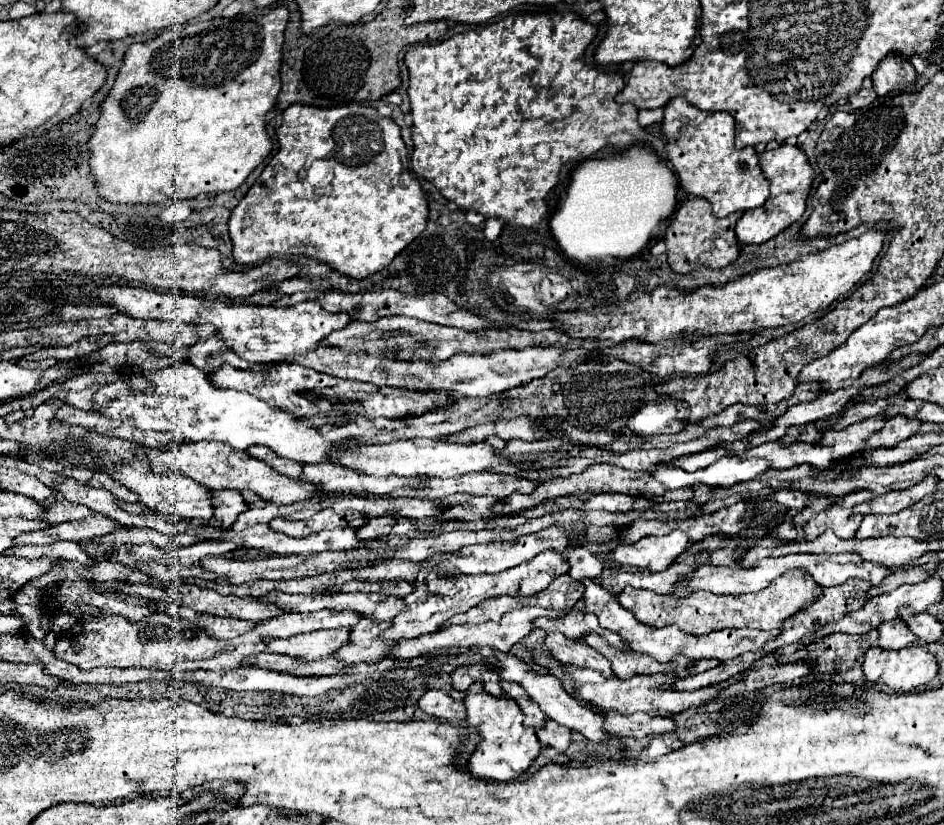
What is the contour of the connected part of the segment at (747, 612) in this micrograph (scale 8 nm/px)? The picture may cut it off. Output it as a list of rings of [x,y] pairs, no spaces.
[[[791,569],[785,575],[773,579],[765,589],[749,595],[715,595],[711,591],[695,591],[685,597],[669,597],[627,585],[621,593],[617,593],[617,601],[645,625],[651,627],[677,625],[681,631],[695,633],[699,637],[721,629],[741,629],[741,627],[767,629],[767,631],[777,629],[781,621],[789,617],[789,613],[795,613],[797,609],[809,605],[809,601],[815,601],[821,589],[823,587],[817,585],[807,571]]]

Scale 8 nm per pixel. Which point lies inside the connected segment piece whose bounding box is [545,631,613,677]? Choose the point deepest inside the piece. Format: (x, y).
(569, 651)

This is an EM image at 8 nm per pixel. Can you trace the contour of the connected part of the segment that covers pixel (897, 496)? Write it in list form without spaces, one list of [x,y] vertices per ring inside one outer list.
[[[921,483],[913,485],[905,491],[891,491],[885,495],[879,495],[875,499],[871,499],[869,503],[863,503],[857,507],[859,513],[867,515],[867,513],[881,513],[881,515],[891,515],[891,513],[899,513],[903,509],[907,509],[909,505],[921,501]]]

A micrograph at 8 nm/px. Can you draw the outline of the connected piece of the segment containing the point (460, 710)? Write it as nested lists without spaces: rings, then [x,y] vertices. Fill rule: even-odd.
[[[427,691],[421,701],[419,701],[421,709],[437,719],[445,719],[449,723],[463,723],[467,717],[467,709],[463,705],[463,701],[455,701],[449,693],[445,691]]]

